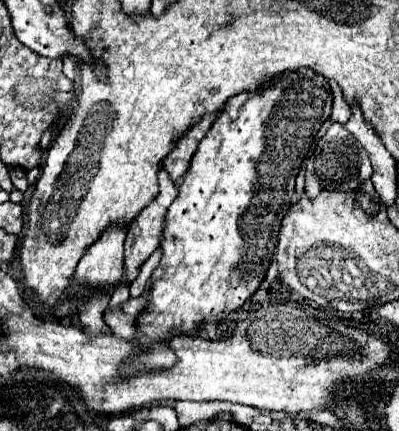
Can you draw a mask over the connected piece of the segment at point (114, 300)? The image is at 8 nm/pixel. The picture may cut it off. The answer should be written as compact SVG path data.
M123 282L123 284L113 292L113 296L111 296L111 300L109 300L107 310L121 308L121 304L125 304L129 298L131 298L131 296L129 296L129 286L127 286L127 282Z

